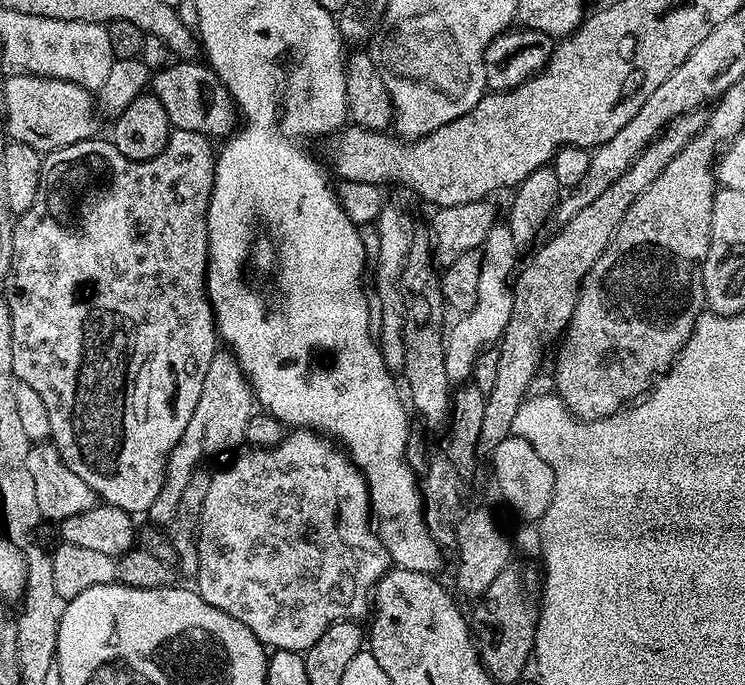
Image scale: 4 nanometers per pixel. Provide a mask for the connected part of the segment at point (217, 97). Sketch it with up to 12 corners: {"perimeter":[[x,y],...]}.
{"perimeter":[[207,63],[150,80],[173,129],[231,137],[238,109]]}

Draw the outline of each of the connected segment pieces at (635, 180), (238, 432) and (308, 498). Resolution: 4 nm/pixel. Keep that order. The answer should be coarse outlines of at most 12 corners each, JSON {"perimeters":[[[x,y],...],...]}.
{"perimeters":[[[670,121],[621,177],[531,253],[512,290],[478,453],[512,435],[544,347],[634,198],[704,129]],[[217,350],[198,406],[148,507],[171,522],[182,490],[241,443],[254,393],[231,351]],[[292,430],[213,475],[195,591],[269,649],[363,621],[368,483]]]}

